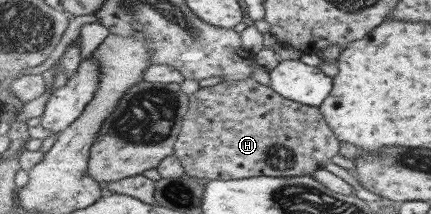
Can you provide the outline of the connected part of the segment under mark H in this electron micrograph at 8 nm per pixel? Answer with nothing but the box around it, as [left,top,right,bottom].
[175,78,339,180]

